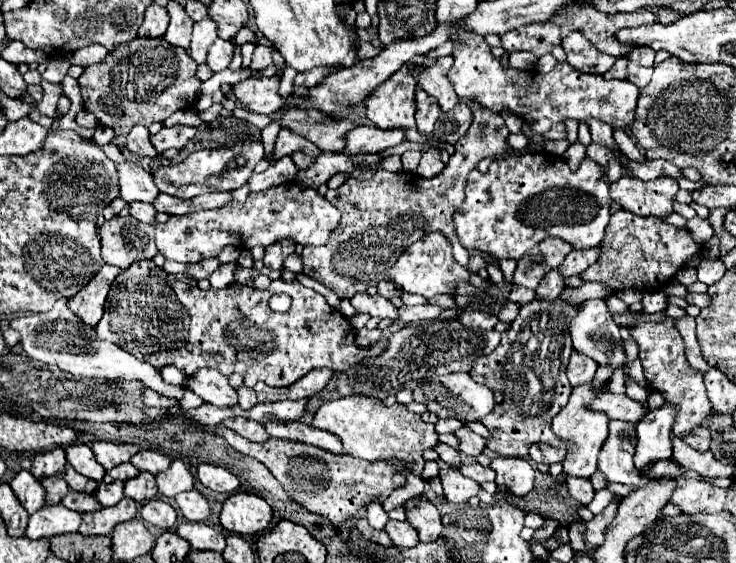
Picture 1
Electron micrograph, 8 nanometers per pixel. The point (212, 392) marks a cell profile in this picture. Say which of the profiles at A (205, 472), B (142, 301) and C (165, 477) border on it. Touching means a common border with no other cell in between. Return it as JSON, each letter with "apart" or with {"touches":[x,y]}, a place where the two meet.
{"A":"apart","B":{"touches":[208,368]},"C":"apart"}

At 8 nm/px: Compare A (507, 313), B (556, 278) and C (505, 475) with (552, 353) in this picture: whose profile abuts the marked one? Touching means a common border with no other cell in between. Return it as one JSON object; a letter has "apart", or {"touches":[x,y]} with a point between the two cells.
{"A":{"touches":[516,315]},"B":{"touches":[548,300]},"C":{"touches":[511,456]}}

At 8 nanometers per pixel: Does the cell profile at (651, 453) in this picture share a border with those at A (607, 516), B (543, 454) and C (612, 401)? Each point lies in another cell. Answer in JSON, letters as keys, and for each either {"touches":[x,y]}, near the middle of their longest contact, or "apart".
{"A":"apart","B":"apart","C":{"touches":[642,418]}}

